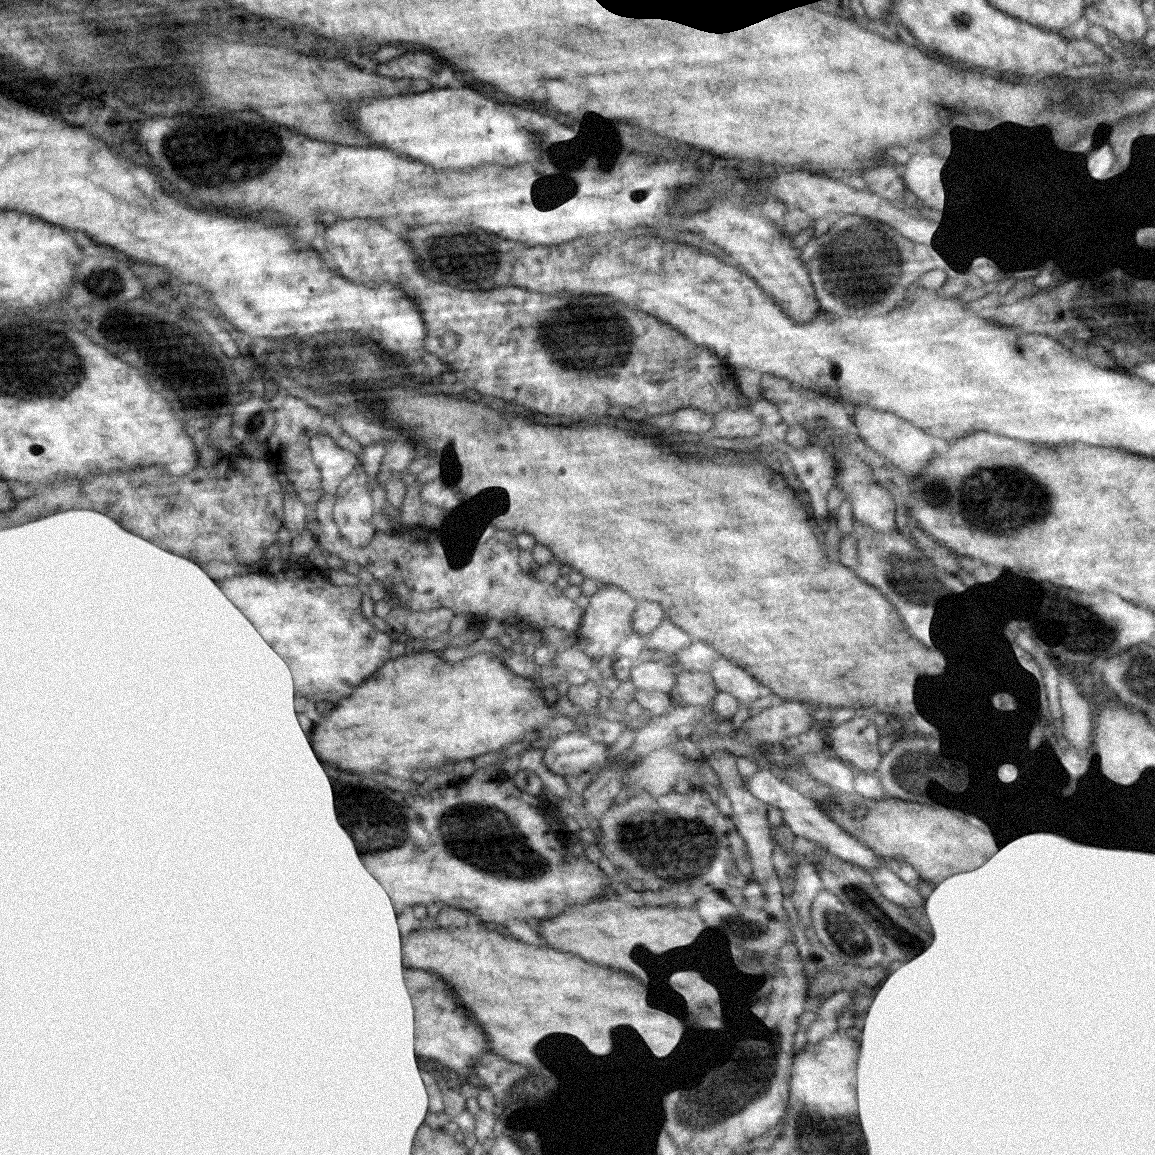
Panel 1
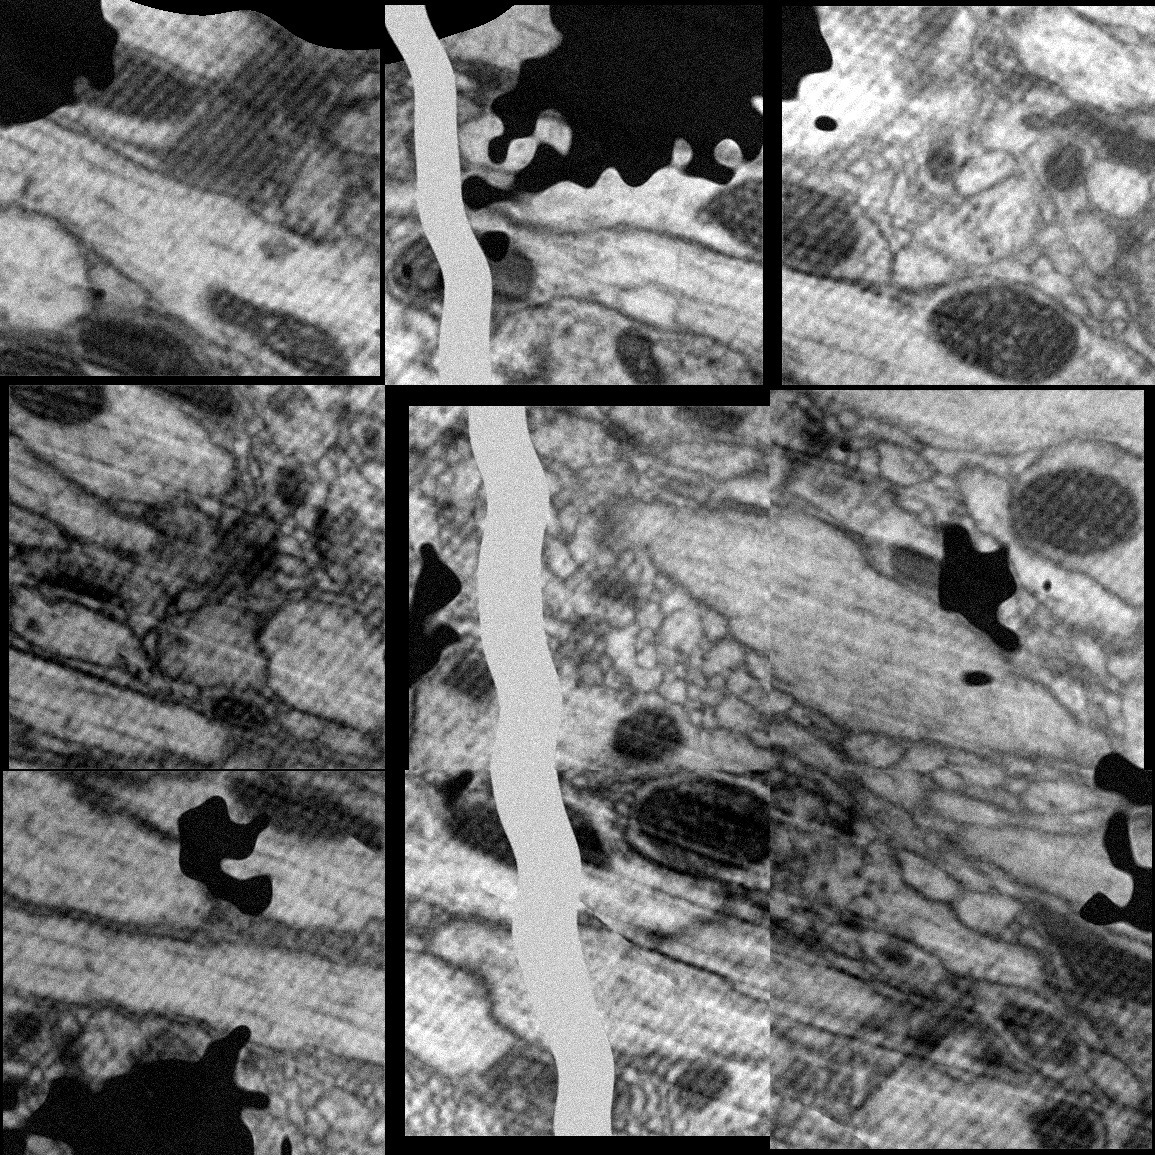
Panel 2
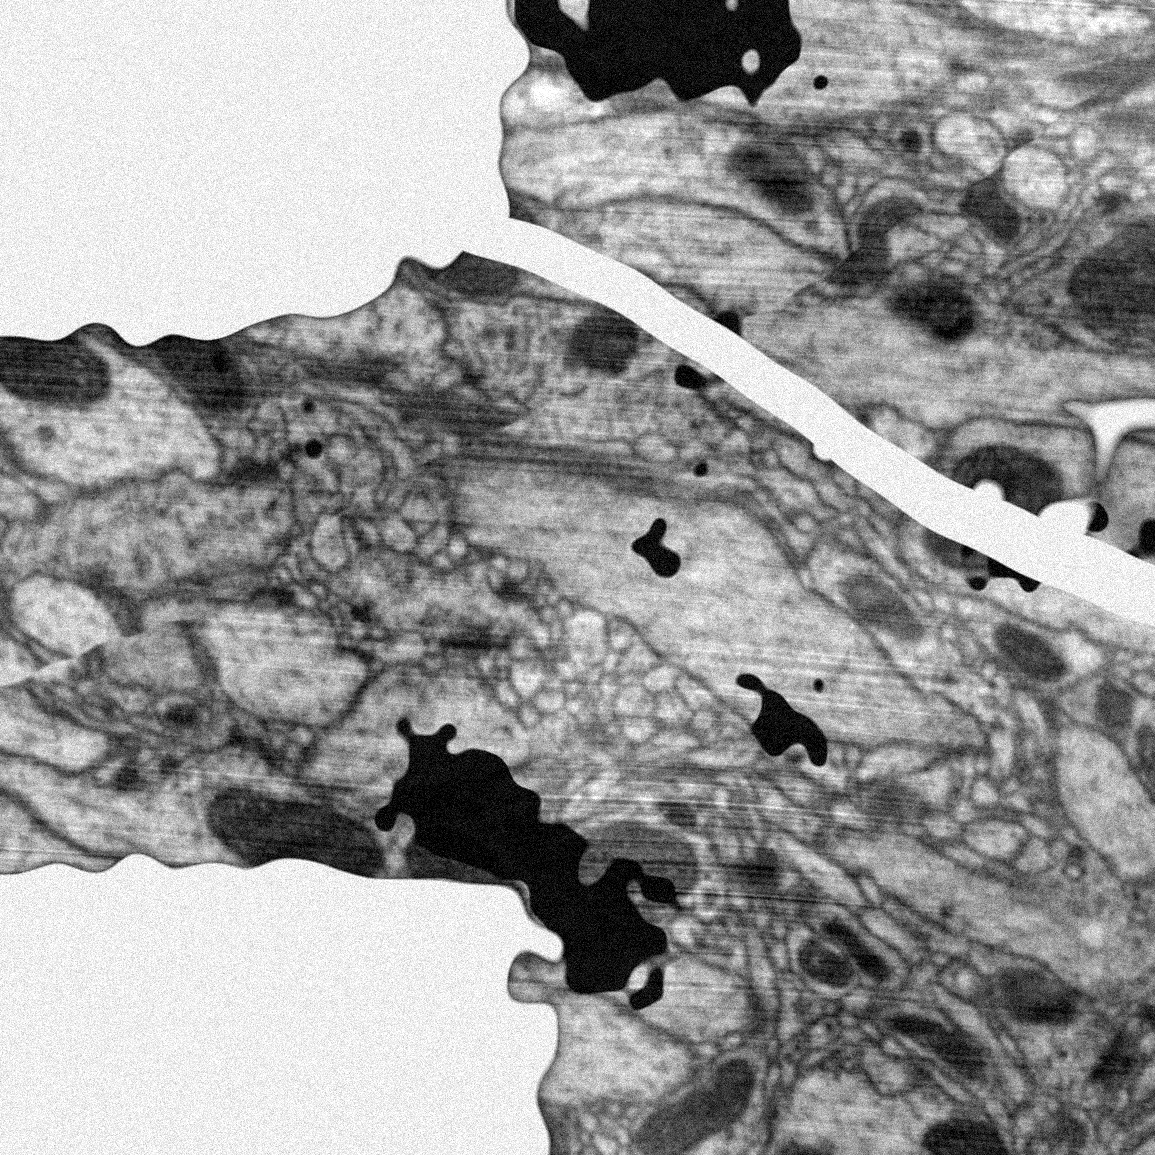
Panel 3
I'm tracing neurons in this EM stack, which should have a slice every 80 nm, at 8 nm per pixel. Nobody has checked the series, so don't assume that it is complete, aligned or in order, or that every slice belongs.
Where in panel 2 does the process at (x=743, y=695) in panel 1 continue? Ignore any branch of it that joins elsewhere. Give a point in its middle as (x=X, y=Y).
(x=766, y=674)

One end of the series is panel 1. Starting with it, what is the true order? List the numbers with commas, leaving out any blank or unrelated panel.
1, 3, 2

